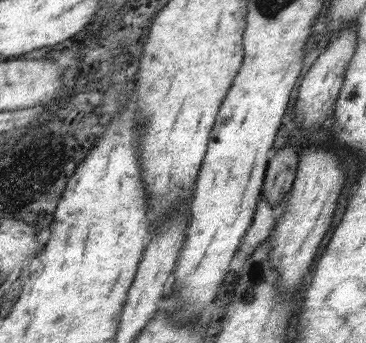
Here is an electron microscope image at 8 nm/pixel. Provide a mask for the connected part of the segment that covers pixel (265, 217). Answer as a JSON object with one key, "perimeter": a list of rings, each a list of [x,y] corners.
{"perimeter":[[[261,208],[254,213],[252,224],[248,231],[244,233],[242,242],[236,251],[238,263],[244,262],[253,250],[261,243],[268,239],[275,226],[275,212],[267,208]]]}

